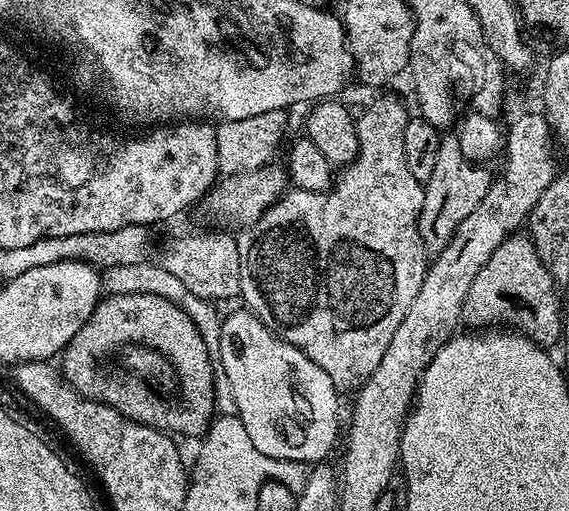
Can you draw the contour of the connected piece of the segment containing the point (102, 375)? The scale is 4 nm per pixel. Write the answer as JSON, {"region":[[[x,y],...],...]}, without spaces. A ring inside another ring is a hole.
{"region":[[[145,293],[108,294],[100,298],[89,321],[81,325],[73,341],[69,341],[69,345],[63,348],[62,359],[61,374],[76,391],[81,392],[87,399],[97,399],[108,403],[134,423],[157,427],[161,431],[174,433],[176,436],[202,436],[216,418],[217,367],[213,362],[212,348],[203,340],[197,325],[190,319],[189,313],[173,300]],[[132,345],[149,347],[158,351],[173,371],[179,374],[179,403],[170,403],[169,400],[154,395],[146,387],[148,384],[142,378],[111,379],[110,373],[103,371],[102,363],[106,355],[111,355],[122,347],[130,348]]]}

